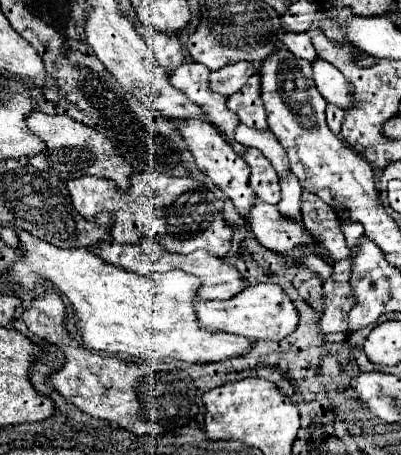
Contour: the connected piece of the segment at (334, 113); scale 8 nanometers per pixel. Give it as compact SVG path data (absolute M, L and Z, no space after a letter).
M327 106L327 124L329 124L329 128L335 132L335 134L339 134L341 132L341 122L343 122L343 118L345 118L345 112L343 110L339 110L337 106Z

